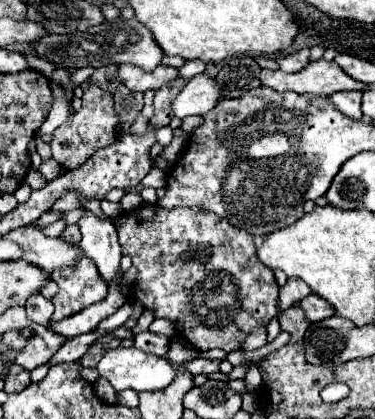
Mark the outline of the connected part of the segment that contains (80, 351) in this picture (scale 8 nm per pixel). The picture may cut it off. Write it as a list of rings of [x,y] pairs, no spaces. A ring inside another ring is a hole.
[[[87,332],[87,334],[81,334],[81,336],[75,336],[75,338],[67,338],[65,344],[55,352],[55,356],[47,362],[47,366],[51,364],[59,364],[59,362],[77,362],[81,360],[81,356],[87,352],[87,348],[97,340],[101,338],[103,334],[99,332]]]

